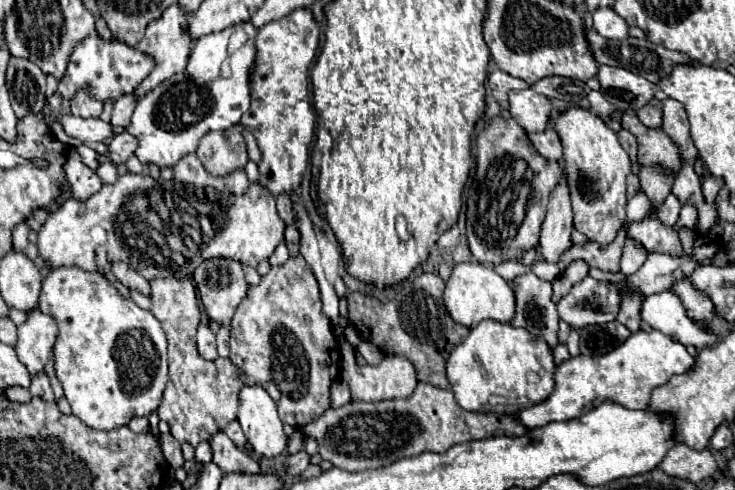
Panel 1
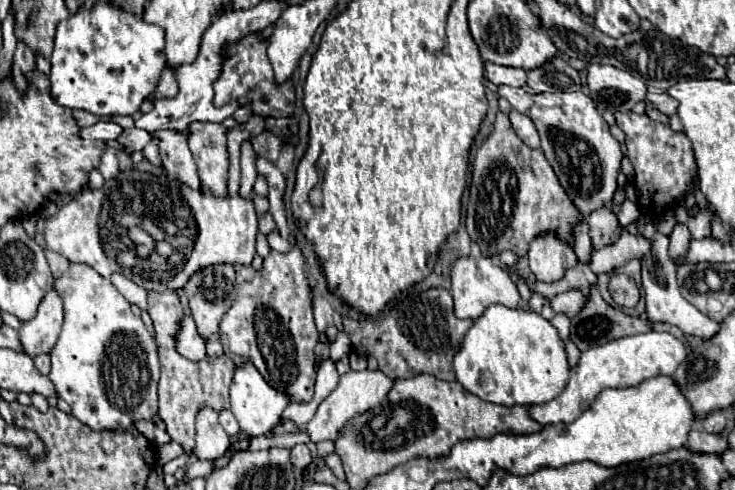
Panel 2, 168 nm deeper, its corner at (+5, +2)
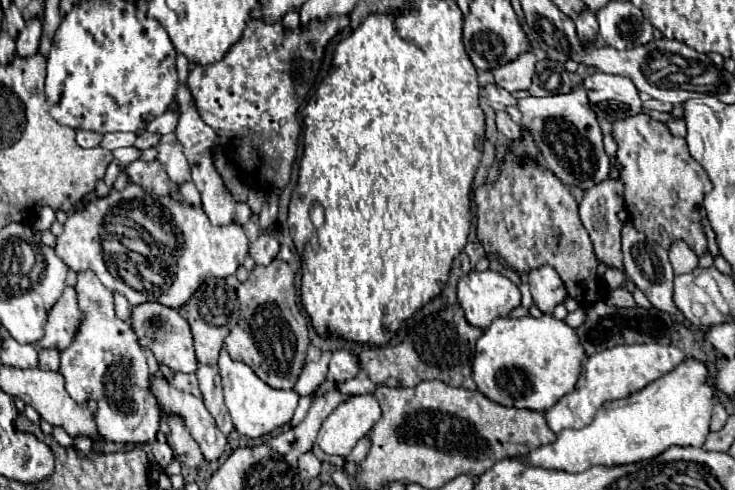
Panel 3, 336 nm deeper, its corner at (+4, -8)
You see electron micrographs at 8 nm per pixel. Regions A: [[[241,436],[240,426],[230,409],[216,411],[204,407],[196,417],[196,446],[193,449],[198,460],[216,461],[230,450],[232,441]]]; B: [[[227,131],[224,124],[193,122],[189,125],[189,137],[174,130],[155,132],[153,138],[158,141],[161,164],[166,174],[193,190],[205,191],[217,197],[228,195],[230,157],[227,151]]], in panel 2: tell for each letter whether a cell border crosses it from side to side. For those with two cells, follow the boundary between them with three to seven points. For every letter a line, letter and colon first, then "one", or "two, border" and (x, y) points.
A: two, border (218, 411), (218, 423), (233, 439)
B: two, border (187, 137), (186, 142), (204, 190)

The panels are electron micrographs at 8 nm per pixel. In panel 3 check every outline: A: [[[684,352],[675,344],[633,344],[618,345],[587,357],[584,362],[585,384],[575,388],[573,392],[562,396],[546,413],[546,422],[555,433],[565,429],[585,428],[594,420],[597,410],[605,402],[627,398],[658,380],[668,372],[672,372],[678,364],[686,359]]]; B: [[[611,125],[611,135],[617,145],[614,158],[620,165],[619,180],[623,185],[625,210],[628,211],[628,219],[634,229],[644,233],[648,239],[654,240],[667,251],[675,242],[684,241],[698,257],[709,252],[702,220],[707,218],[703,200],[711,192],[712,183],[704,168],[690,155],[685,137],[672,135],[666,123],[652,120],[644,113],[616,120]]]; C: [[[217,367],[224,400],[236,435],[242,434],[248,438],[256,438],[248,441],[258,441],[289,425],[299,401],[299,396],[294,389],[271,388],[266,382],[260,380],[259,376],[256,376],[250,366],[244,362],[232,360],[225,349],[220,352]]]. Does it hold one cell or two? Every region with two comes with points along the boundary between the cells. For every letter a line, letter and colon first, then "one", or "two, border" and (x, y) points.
A: one
B: one
C: one

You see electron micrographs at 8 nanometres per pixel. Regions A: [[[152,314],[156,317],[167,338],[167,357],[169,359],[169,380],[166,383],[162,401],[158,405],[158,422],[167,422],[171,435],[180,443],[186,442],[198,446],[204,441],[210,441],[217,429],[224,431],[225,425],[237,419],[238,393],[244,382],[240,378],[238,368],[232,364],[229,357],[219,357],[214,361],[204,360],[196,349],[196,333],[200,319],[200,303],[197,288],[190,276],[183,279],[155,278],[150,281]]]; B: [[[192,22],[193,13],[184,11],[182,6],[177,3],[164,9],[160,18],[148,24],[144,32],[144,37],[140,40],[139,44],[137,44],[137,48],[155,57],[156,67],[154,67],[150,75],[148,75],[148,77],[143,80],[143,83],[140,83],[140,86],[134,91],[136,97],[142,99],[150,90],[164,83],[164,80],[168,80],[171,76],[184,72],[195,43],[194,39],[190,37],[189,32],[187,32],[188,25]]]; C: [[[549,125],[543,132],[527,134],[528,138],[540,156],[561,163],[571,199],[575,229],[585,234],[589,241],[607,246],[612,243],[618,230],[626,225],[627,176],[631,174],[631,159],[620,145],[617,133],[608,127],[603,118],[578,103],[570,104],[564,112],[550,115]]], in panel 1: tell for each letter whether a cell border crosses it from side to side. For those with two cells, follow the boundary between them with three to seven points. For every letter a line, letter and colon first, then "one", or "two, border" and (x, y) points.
A: one
B: one
C: two, border (550, 126), (560, 141), (562, 149), (560, 162)

